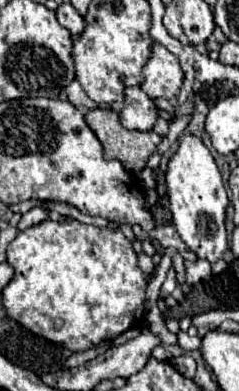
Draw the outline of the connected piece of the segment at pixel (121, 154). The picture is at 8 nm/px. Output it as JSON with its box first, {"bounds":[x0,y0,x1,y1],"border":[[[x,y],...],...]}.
{"bounds":[85,109,155,175],"border":[[[91,109],[85,121],[101,141],[105,159],[117,159],[133,175],[141,173],[149,155],[155,153],[155,133],[123,129],[111,109]]]}

